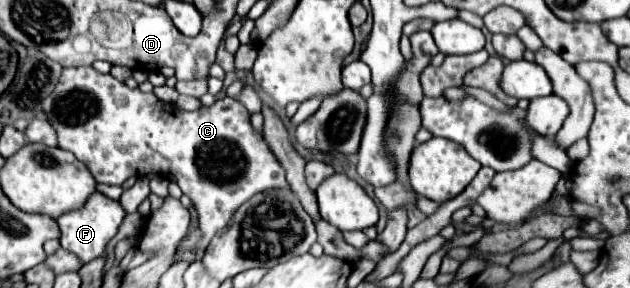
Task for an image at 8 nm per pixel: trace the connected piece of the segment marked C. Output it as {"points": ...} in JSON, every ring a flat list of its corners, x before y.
{"points":[[87,66,63,68,55,90,45,100,41,100,41,106,49,124,57,132,59,146,73,152,91,170,97,182,121,186,129,176,135,176,135,170,139,176,155,172,177,182,183,194,191,198,199,214,201,240,193,252,205,250,213,236,229,224,231,216,245,200,273,188,289,188,281,164,277,164,277,158,269,152,263,136,253,130,247,108,229,96,217,100,209,108,203,106,195,112,181,112,175,104,163,102,155,94,143,94,139,88,131,90,111,74,101,74]]}

